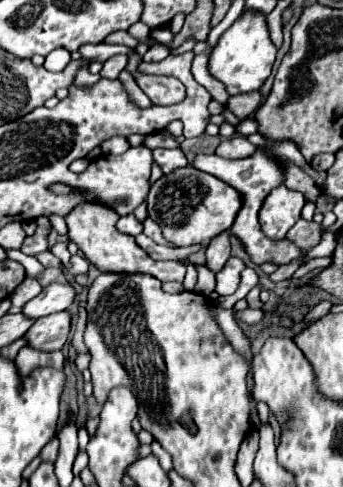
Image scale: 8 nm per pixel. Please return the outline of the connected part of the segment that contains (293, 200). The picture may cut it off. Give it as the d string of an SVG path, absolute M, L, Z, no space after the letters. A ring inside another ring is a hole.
M284 184L274 188L262 208L260 208L260 226L262 232L270 240L284 240L286 232L300 220L300 212L304 208L306 200L304 194L298 194Z

